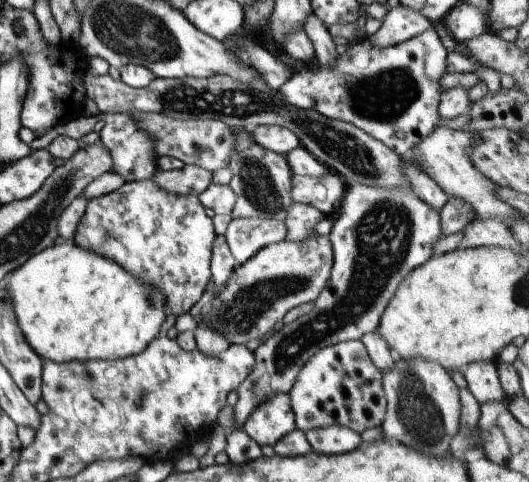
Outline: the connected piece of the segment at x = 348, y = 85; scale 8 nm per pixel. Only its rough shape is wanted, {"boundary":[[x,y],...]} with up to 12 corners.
{"boundary":[[433,26],[279,88],[405,161],[437,128],[447,55]]}

